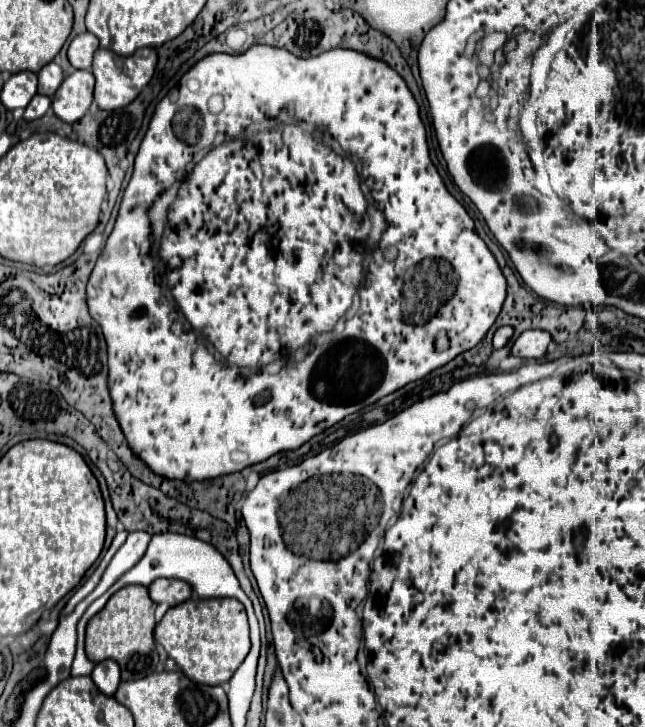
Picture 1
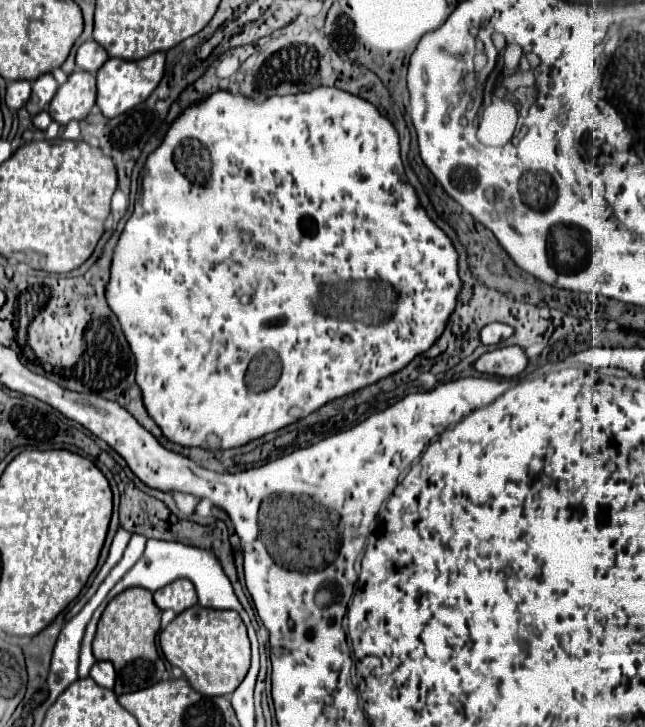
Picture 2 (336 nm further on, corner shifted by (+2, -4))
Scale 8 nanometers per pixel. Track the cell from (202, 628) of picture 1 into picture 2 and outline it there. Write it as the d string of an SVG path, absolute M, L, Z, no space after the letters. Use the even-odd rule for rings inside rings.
M200 604L178 614L160 634L160 648L172 666L178 666L190 686L204 696L232 694L250 666L250 640L238 612L212 610Z

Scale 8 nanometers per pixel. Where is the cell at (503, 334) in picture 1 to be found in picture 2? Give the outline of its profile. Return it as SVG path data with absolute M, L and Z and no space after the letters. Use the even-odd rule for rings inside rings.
M494 322L494 324L488 324L488 326L482 328L480 340L482 340L482 344L498 344L498 342L510 338L512 332L514 332L514 330L512 330L508 324Z

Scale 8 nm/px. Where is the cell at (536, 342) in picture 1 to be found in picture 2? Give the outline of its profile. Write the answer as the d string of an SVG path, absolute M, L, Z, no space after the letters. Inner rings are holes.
M502 346L490 350L482 354L474 364L474 368L482 374L502 376L502 378L514 378L520 372L524 372L526 366L528 366L528 356L520 346Z

